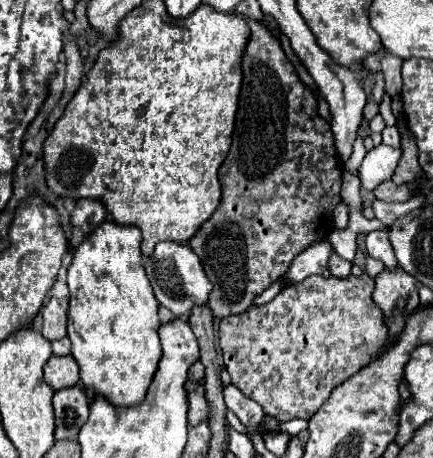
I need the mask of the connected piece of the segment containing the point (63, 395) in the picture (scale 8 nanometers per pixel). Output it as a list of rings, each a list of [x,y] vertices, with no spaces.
[[[81,386],[57,390],[55,396],[55,438],[77,440],[81,426],[89,416],[89,402]]]

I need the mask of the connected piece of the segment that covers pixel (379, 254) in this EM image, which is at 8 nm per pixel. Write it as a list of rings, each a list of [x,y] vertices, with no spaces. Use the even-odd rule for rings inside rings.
[[[383,230],[369,232],[365,244],[367,244],[367,252],[369,252],[373,258],[379,258],[379,260],[385,264],[385,268],[395,268],[395,266],[397,266],[397,260],[395,260],[393,248],[391,248],[391,244],[389,244],[387,232],[383,232]]]

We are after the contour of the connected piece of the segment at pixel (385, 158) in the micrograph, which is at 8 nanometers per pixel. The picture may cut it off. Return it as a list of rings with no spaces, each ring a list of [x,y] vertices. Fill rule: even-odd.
[[[379,144],[371,152],[367,152],[359,168],[361,188],[371,192],[377,184],[389,180],[401,160],[401,154],[403,154],[401,148],[389,148],[387,144]]]

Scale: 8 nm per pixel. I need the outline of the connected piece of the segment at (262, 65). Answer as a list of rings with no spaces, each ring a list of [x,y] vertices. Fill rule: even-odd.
[[[237,14],[241,16],[243,20],[247,20],[247,26],[251,30],[251,36],[249,36],[249,42],[245,46],[245,52],[243,52],[243,58],[241,58],[241,70],[243,70],[243,84],[241,84],[241,96],[239,96],[239,110],[237,110],[237,120],[235,120],[235,130],[233,130],[233,142],[231,142],[231,148],[229,148],[229,154],[225,158],[225,162],[221,164],[219,168],[219,182],[221,182],[221,202],[217,206],[217,210],[213,212],[213,216],[195,232],[195,236],[189,240],[189,246],[191,250],[199,256],[203,268],[205,268],[205,274],[207,278],[211,280],[213,286],[213,292],[209,296],[209,308],[211,312],[217,316],[217,318],[225,318],[225,316],[231,316],[231,314],[241,314],[245,312],[255,296],[259,296],[265,288],[269,288],[285,270],[287,266],[293,262],[293,258],[297,254],[301,254],[307,246],[311,246],[313,242],[317,240],[327,240],[327,236],[331,234],[333,230],[333,208],[341,202],[341,196],[339,196],[339,190],[341,190],[341,184],[343,184],[343,170],[341,170],[341,162],[337,160],[337,150],[335,150],[335,140],[333,140],[333,134],[331,134],[331,126],[327,120],[323,120],[319,116],[319,110],[317,110],[317,98],[315,94],[301,82],[299,74],[295,72],[293,64],[289,62],[289,58],[285,56],[279,40],[269,32],[267,26],[259,24],[257,20],[251,20],[249,16],[243,16],[243,14]],[[243,206],[259,206],[259,210],[255,214],[245,214],[247,208]]]

